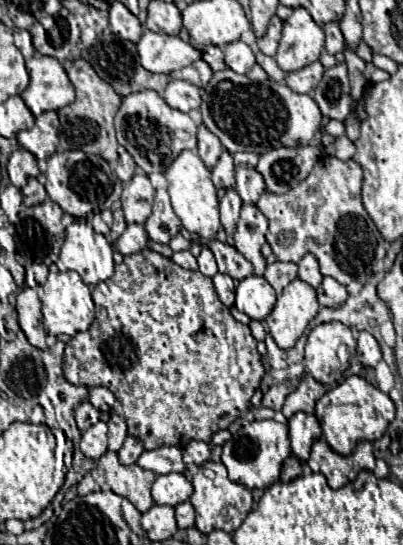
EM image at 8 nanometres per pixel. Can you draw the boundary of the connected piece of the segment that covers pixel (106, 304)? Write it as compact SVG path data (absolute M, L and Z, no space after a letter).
M142 250L138 254L132 256L124 256L124 262L116 266L114 276L96 284L92 290L92 300L96 304L96 320L92 322L92 326L86 332L78 332L70 338L70 342L66 344L64 350L64 378L74 384L74 386L86 386L86 388L94 388L94 386L104 386L108 388L114 396L114 412L118 416L122 416L128 424L128 434L136 436L138 440L142 440L146 450L156 450L160 446L172 444L182 448L186 442L190 440L202 440L202 442L210 442L212 434L218 430L226 430L236 418L244 416L244 412L248 412L250 408L250 398L254 394L254 390L260 386L262 378L264 378L264 366L260 360L260 354L256 350L256 340L250 332L248 326L236 322L230 314L230 310L218 300L218 294L214 290L212 278L204 276L200 270L184 270L180 268L176 262L172 262L170 258L164 258L158 252L152 250Z

